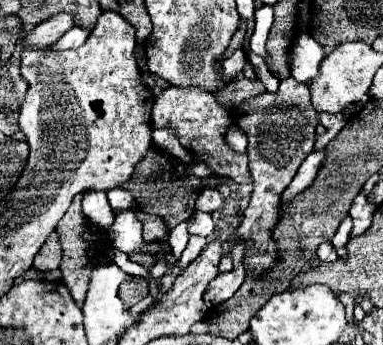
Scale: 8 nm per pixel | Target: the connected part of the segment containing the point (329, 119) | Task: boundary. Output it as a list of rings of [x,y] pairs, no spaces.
[[[327,112],[319,113],[320,124],[325,126],[325,134],[321,134],[319,138],[317,138],[317,142],[315,142],[315,150],[321,150],[321,148],[325,148],[339,132],[341,132],[341,128],[345,126],[345,116],[342,113],[339,114],[329,114]]]

